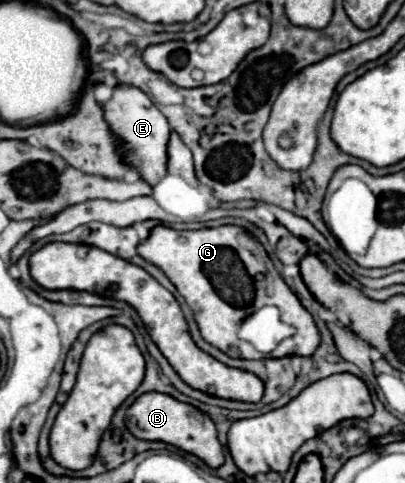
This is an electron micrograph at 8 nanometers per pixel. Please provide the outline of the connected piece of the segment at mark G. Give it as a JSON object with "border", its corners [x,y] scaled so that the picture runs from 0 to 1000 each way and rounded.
{"border":[[[385,466],[365,495],[341,511],[346,532],[365,545],[395,553],[415,578],[430,586],[440,607],[454,615],[459,631],[474,640],[489,669],[494,694],[509,710],[538,718],[568,739],[593,743],[647,743],[652,731],[627,723],[612,706],[588,702],[588,673],[652,631],[677,631],[691,640],[691,660],[731,681],[716,702],[701,702],[667,739],[716,739],[716,735],[770,735],[790,710],[790,689],[770,652],[746,636],[736,615],[696,582],[691,565],[677,557],[667,532],[617,511],[598,511],[593,487],[598,470],[553,466],[533,474],[489,478],[435,478],[405,466]]]}

